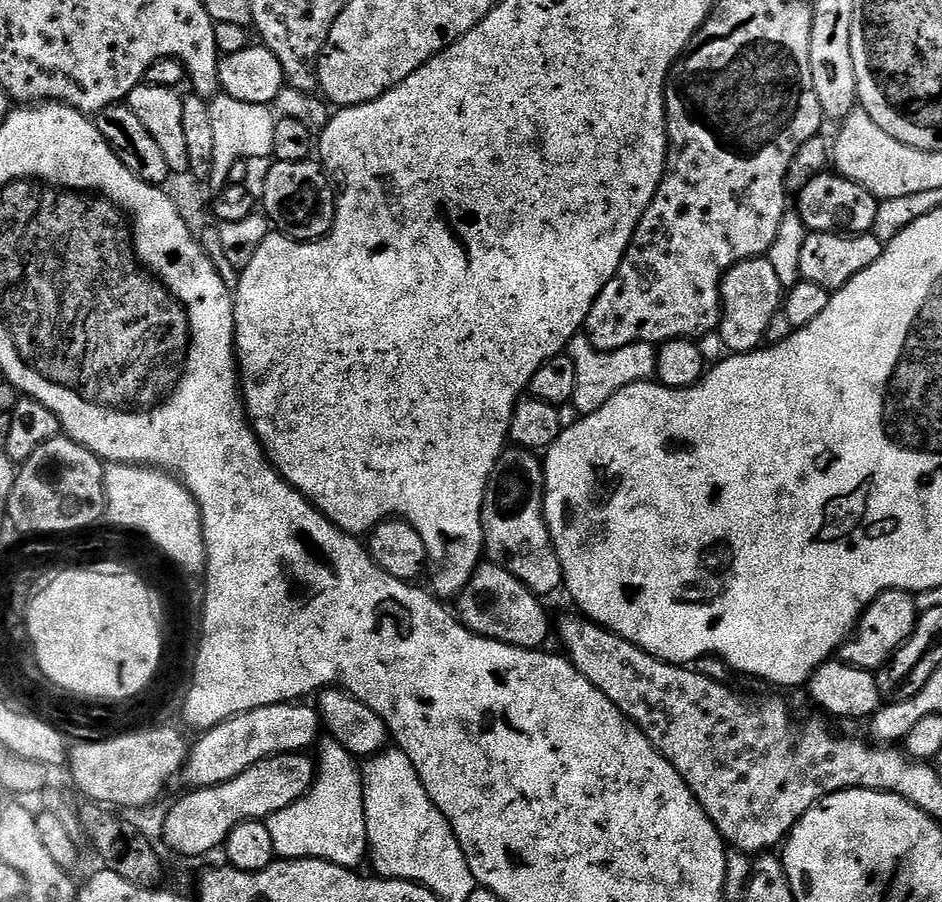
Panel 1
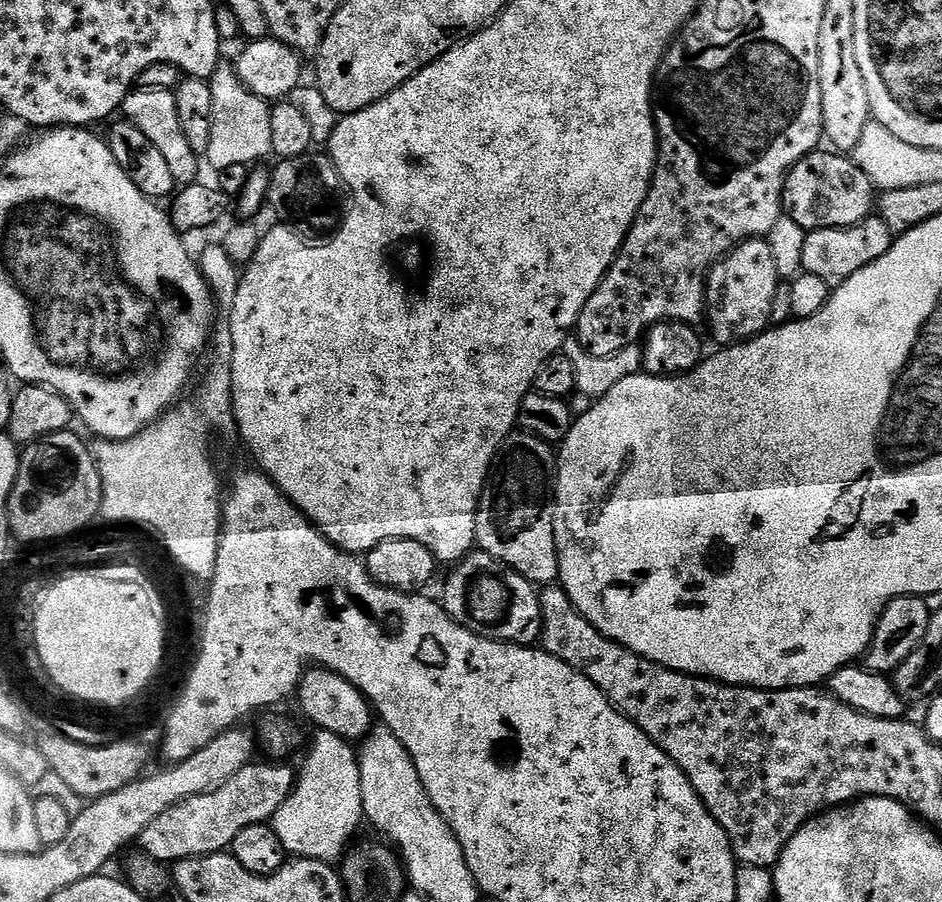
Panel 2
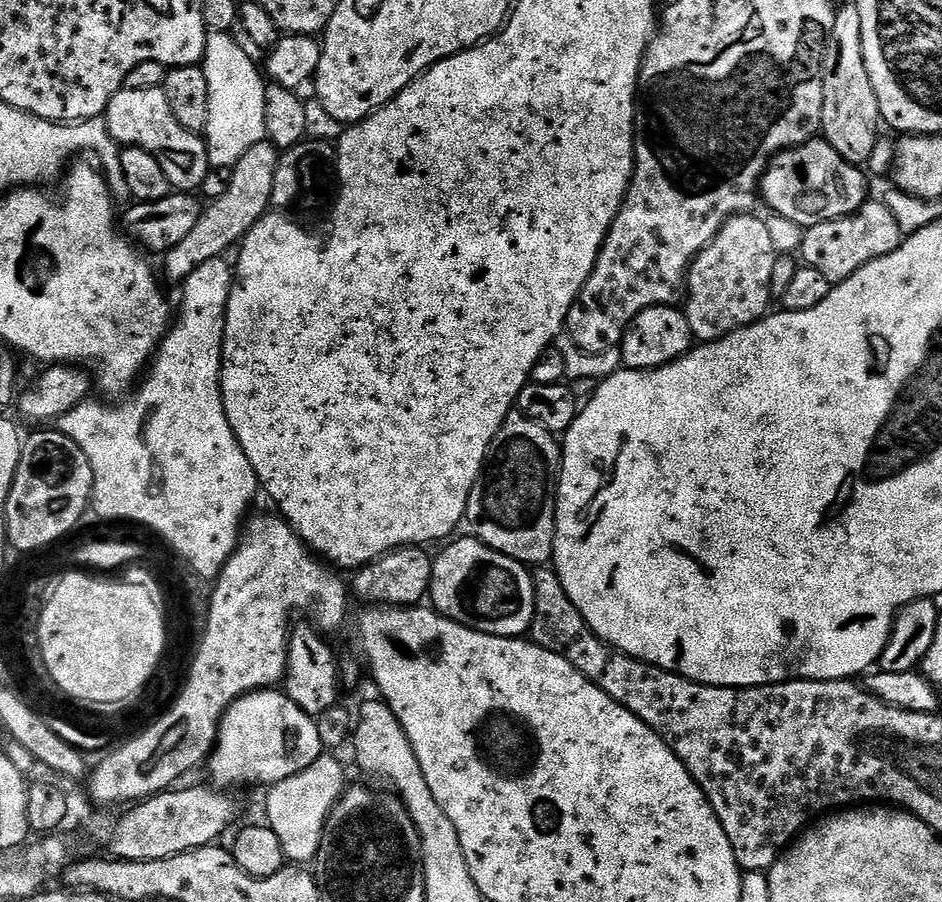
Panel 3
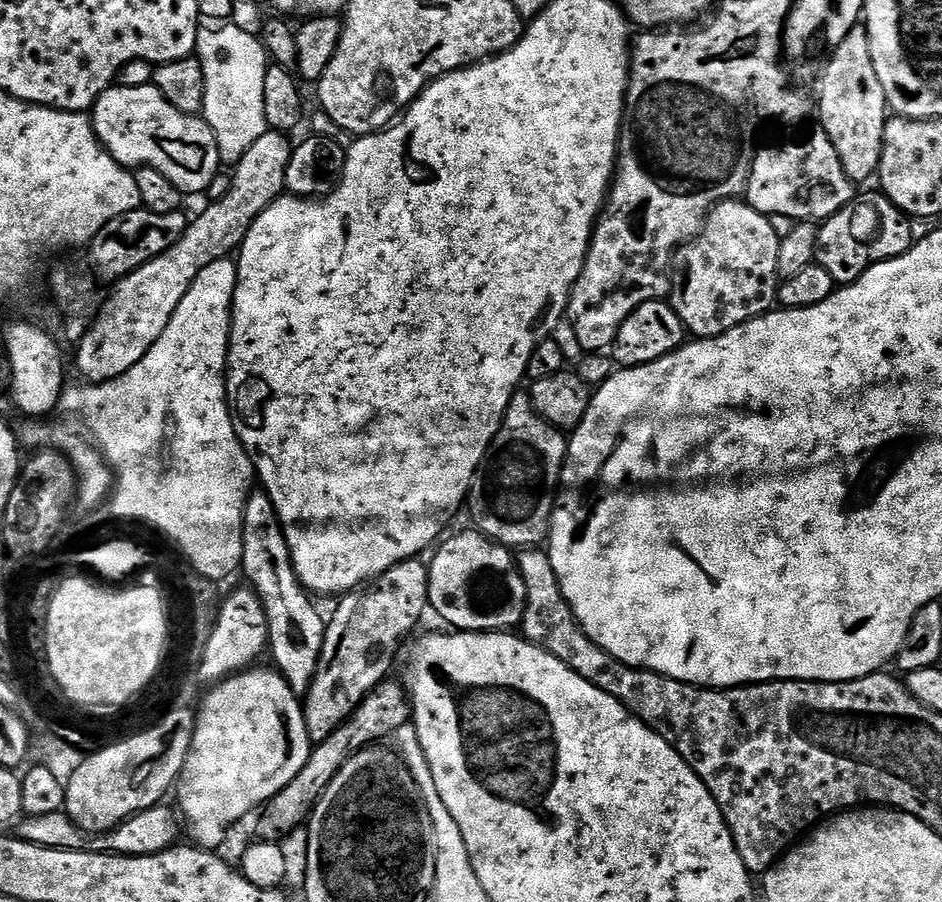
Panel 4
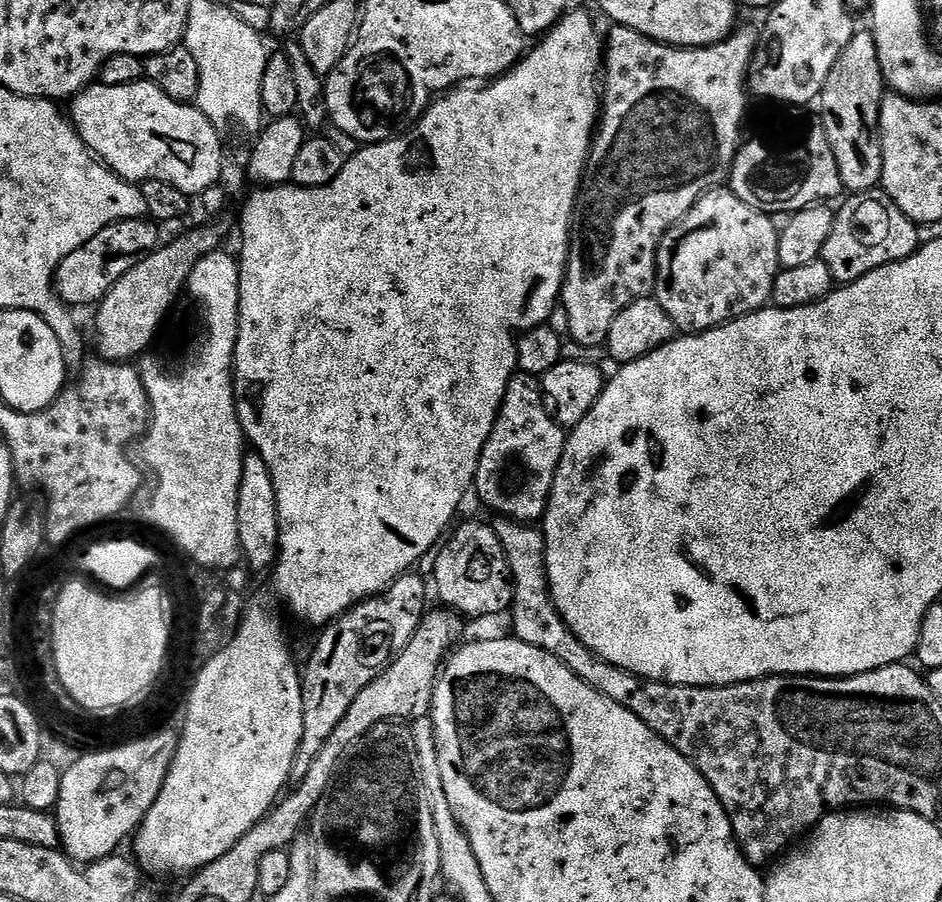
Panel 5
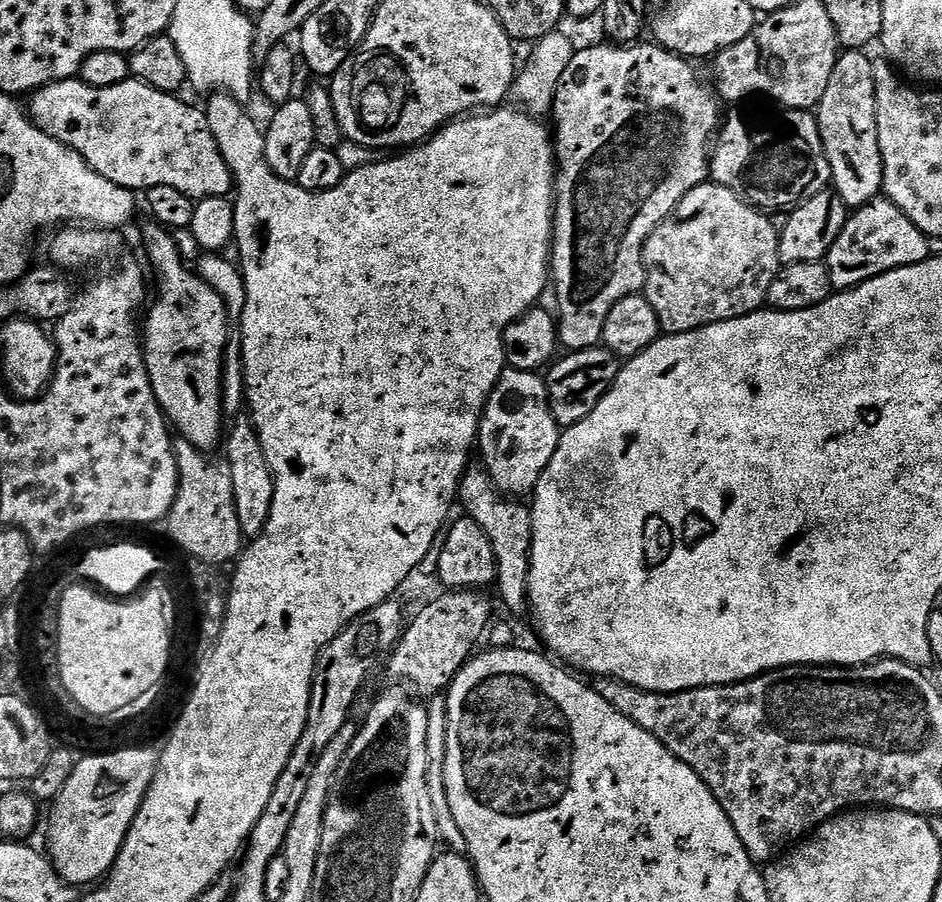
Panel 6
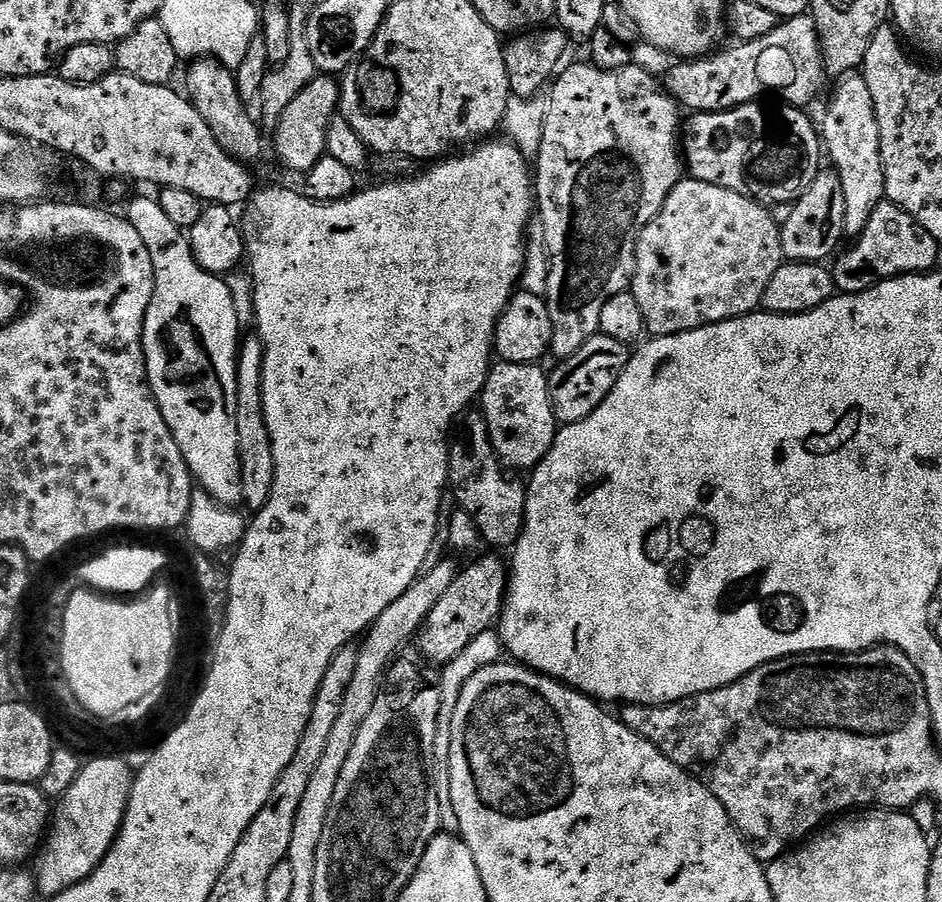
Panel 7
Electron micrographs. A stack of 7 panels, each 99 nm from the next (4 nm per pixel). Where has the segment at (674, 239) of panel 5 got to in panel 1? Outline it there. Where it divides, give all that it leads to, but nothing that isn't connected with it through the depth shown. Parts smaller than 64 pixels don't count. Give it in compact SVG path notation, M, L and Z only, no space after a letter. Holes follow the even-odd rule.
M766 258L743 260L725 272L720 282L720 327L718 329L725 349L729 353L755 352L765 343L766 326L774 319L774 314L781 311L786 287L779 281L777 271Z

